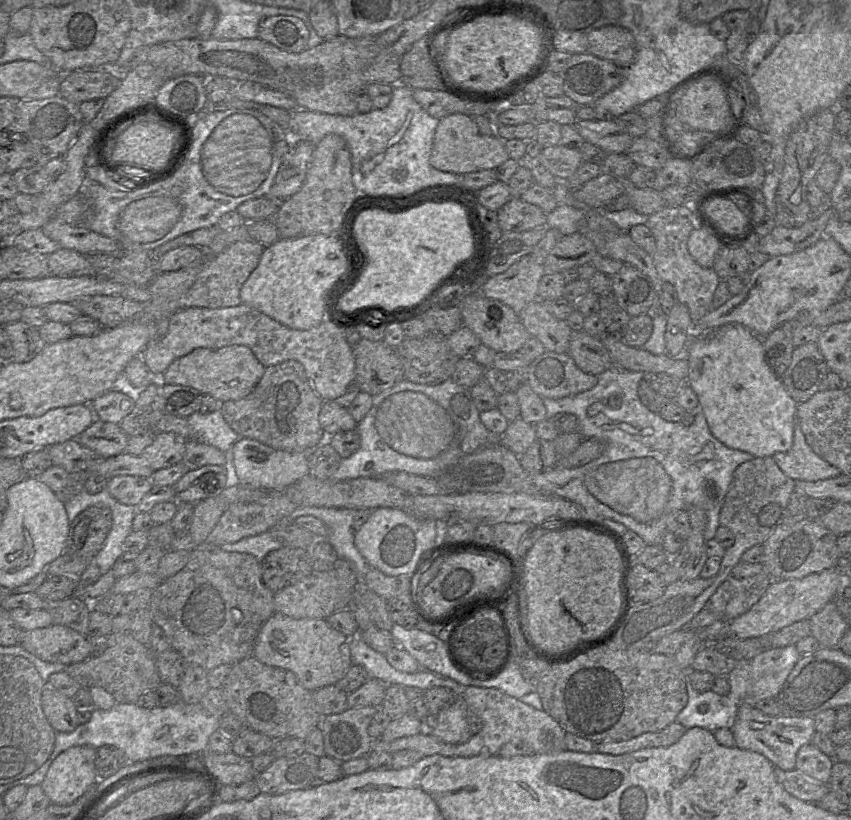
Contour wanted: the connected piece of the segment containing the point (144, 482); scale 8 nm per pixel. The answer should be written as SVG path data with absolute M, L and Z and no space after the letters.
M119 475L107 480L106 489L117 501L137 506L144 495L153 487L149 478Z

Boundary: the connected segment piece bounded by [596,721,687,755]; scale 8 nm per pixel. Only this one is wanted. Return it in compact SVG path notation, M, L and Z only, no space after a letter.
M675 721L658 732L644 733L630 740L596 743L596 752L623 755L645 748L666 747L677 742L686 731L682 724Z

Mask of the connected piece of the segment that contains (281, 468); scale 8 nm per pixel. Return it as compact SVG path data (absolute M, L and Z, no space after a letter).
M240 437L231 447L238 483L268 491L283 491L309 474L308 452L277 450L257 440Z

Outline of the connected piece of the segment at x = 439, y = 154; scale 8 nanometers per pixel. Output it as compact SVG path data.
M455 113L439 121L430 155L430 164L437 170L455 174L467 174L479 170L497 169L506 162L509 154L505 142L498 136L483 134L472 116Z

